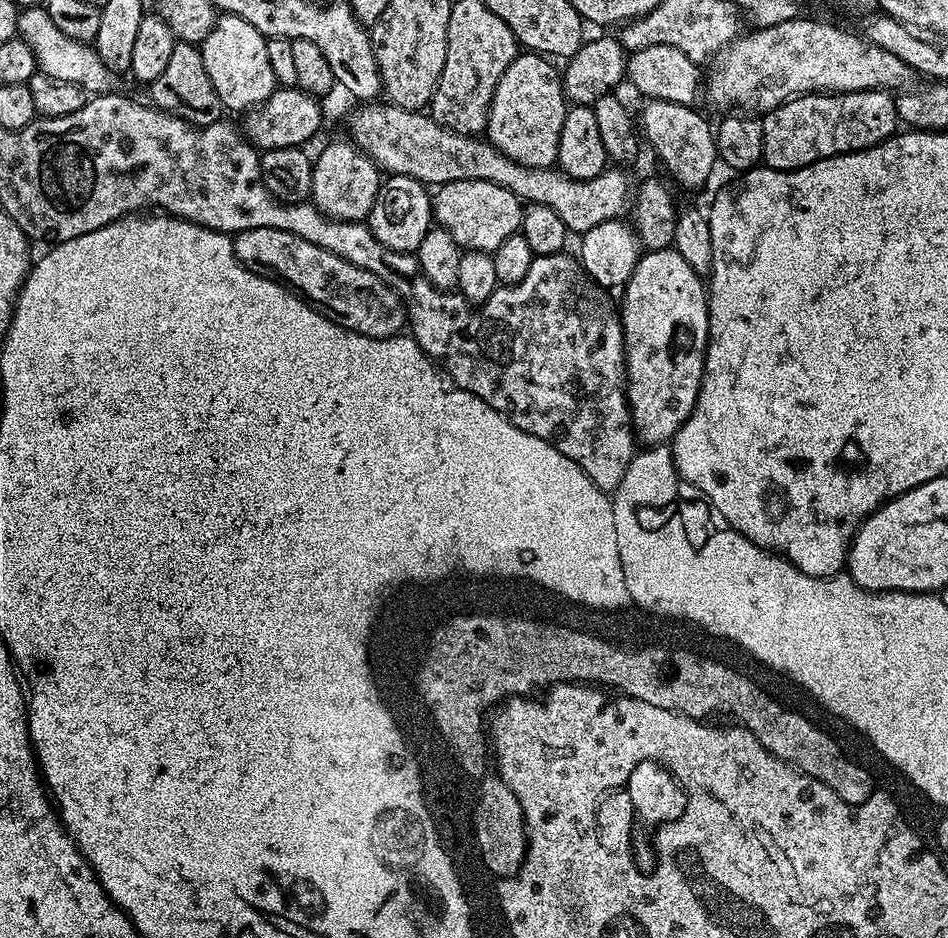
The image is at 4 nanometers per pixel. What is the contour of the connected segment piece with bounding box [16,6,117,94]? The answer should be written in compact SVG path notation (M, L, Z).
M39 6L25 8L17 15L16 31L19 39L34 50L36 67L50 78L62 78L62 82L74 82L79 88L84 89L89 94L108 94L113 91L117 77L98 58L95 47L92 44L83 44L74 38L66 38L54 22L50 22L50 14L47 7Z

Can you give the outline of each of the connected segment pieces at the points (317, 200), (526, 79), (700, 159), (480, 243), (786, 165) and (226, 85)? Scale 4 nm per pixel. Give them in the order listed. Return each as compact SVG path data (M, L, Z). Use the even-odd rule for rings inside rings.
M347 139L328 144L315 157L312 166L311 203L333 220L367 221L382 183L382 173L369 156L365 156Z
M521 51L506 66L506 74L502 74L490 102L488 143L527 168L553 167L560 155L558 142L570 104L564 97L561 69L552 64L555 63L549 57L538 52Z
M648 100L644 113L638 116L643 139L656 151L656 156L664 160L672 176L684 188L700 188L718 168L716 155L716 133L713 125L707 124L695 111L695 107L675 104L665 100Z
M459 180L439 185L432 196L432 215L439 227L447 230L458 242L461 250L470 252L496 252L506 238L517 235L520 230L520 219L524 216L525 205L510 190L502 186L494 186L494 182L478 182L477 180Z
M866 90L865 92L829 92L798 96L779 104L762 120L764 126L763 163L770 168L791 170L825 160L831 156L841 156L847 152L857 152L863 148L874 148L897 131L896 102L888 90Z
M220 14L210 34L206 34L198 46L202 62L206 65L206 74L210 74L210 82L214 82L214 90L218 90L218 98L229 113L251 110L276 92L278 85L274 70L270 67L270 58L266 55L267 45L268 40L261 32L254 30L250 22L237 16Z

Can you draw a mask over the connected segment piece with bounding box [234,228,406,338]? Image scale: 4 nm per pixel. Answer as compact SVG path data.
M259 228L238 232L234 243L236 257L251 272L278 281L283 288L289 288L295 296L318 310L318 314L330 318L330 322L370 338L399 336L405 331L403 300L390 286L374 278L370 270L362 270L346 262L346 258L338 258L338 254L330 254L330 250L322 250L322 246L314 246L314 242L306 242L306 238L298 238L298 234L286 230Z

